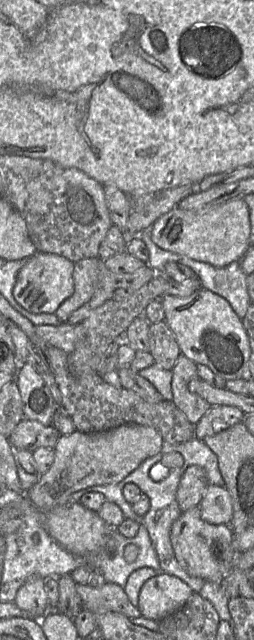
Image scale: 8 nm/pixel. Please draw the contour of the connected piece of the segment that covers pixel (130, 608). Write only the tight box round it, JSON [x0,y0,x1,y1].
[76,582,143,618]

